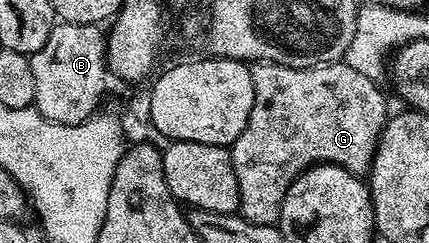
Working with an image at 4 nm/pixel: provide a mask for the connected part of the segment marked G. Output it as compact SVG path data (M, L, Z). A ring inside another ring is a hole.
M343 59L304 69L274 65L272 61L255 63L251 65L251 78L255 92L253 111L245 131L241 131L229 149L239 184L238 216L249 223L276 224L289 187L312 165L339 165L356 175L370 174L379 136L389 120L387 101L376 82L361 75L361 71L353 71L353 67L349 67Z

